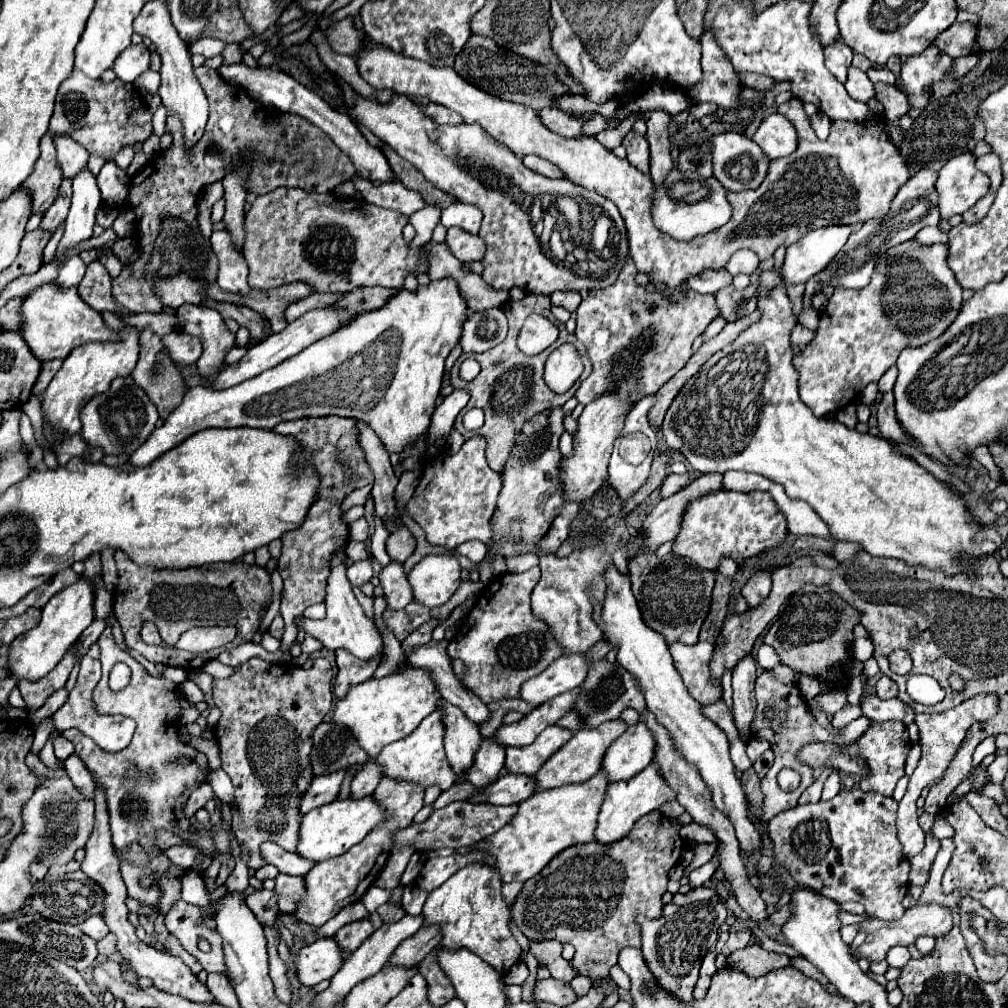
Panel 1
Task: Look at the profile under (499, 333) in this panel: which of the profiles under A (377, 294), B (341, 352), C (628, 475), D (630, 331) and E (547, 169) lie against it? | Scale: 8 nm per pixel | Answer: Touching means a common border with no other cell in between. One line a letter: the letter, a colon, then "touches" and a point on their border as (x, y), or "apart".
A: apart
B: touches (462, 328)
C: apart
D: apart
E: apart

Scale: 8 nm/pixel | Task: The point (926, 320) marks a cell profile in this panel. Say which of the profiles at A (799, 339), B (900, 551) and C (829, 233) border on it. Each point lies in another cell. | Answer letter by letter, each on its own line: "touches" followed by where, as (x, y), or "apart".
A: touches (810, 341)
B: touches (798, 391)
C: apart

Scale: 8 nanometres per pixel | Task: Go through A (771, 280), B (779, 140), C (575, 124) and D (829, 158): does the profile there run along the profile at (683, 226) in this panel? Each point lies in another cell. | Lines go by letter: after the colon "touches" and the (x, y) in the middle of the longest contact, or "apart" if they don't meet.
A: apart
B: apart
C: apart
D: touches (696, 235)

